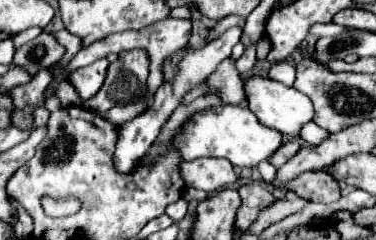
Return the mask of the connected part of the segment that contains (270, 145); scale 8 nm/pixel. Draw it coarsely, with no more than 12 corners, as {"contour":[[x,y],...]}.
{"contour":[[224,105],[192,115],[178,149],[186,161],[224,157],[256,167],[282,133],[250,109]]}

